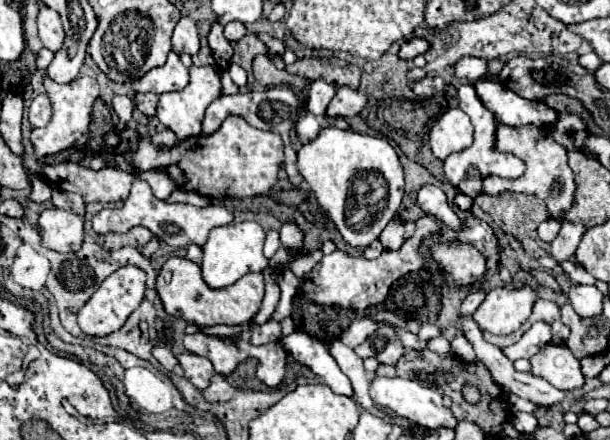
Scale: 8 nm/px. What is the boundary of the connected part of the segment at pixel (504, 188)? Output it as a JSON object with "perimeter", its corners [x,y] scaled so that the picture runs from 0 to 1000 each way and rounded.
{"perimeter":[[[821,284],[815,293],[815,339],[818,343],[834,343],[844,348],[851,361],[861,366],[864,389],[857,402],[834,411],[834,407],[818,407],[818,402],[802,402],[792,411],[792,439],[811,448],[821,439],[861,439],[861,443],[880,443],[884,452],[893,457],[900,484],[907,498],[923,502],[920,489],[923,480],[930,480],[939,461],[943,441],[943,416],[939,416],[939,389],[930,375],[930,343],[910,325],[910,316],[903,311],[900,293],[890,289],[831,289]]]}

